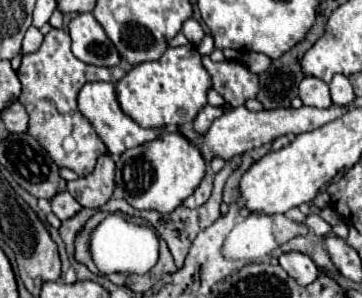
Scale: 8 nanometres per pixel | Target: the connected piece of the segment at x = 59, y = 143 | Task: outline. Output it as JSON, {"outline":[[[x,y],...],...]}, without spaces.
{"outline":[[[51,28],[49,34],[45,34],[45,40],[41,48],[33,54],[25,54],[21,58],[21,66],[17,70],[19,82],[21,82],[21,94],[19,102],[25,106],[29,116],[29,128],[27,134],[33,136],[51,156],[51,160],[59,168],[71,168],[77,176],[87,176],[95,168],[95,162],[101,154],[105,154],[105,146],[91,128],[91,124],[83,118],[83,114],[77,108],[77,92],[85,82],[111,82],[115,84],[125,76],[125,68],[113,66],[113,68],[97,68],[87,66],[79,62],[71,54],[71,38],[65,30]]]}

